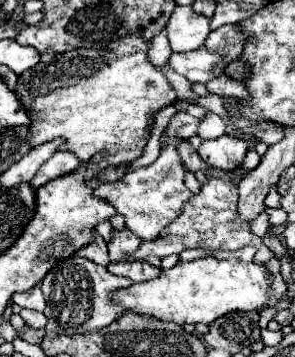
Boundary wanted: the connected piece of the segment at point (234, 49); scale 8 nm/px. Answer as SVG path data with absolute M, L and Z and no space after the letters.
M222 25L214 29L206 39L206 47L218 49L218 53L226 57L226 63L232 61L232 55L240 55L244 43L246 43L246 33L238 25Z

